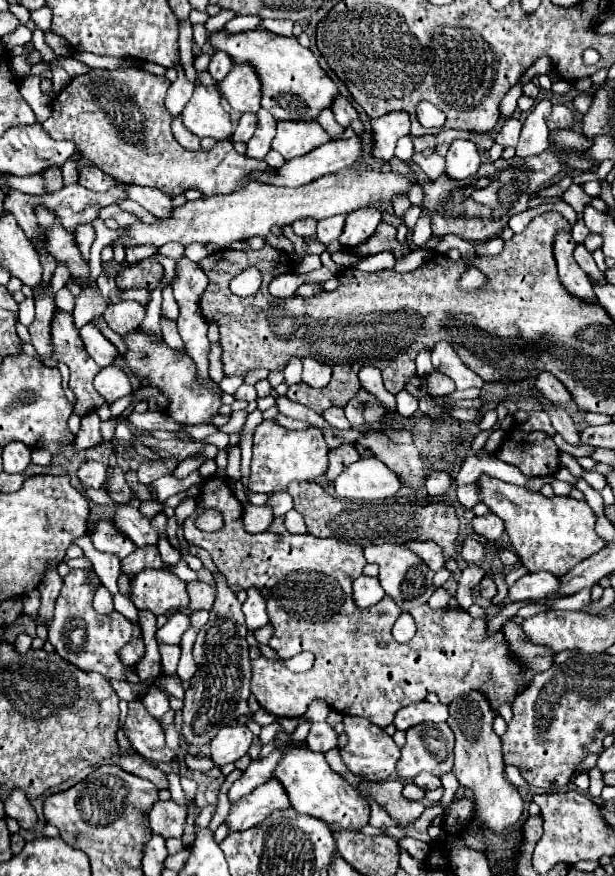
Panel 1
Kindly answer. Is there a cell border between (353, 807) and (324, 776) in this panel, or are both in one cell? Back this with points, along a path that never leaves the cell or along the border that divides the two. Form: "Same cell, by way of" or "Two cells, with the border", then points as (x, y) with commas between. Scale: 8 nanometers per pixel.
Same cell, by way of (342, 792)

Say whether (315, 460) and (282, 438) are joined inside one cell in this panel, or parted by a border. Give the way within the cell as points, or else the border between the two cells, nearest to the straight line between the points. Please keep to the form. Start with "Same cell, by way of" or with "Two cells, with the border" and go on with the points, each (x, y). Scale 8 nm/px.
Same cell, by way of (298, 455)

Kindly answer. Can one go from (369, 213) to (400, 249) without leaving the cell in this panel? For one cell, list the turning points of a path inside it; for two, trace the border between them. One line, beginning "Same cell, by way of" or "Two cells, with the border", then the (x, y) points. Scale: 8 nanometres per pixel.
Two cells, with the border (346, 249), (355, 248), (361, 245), (361, 243), (366, 243), (367, 239), (370, 239), (371, 235), (375, 234), (382, 220)

